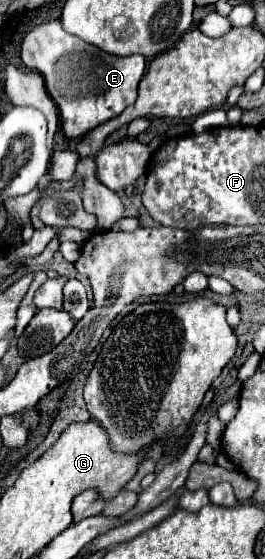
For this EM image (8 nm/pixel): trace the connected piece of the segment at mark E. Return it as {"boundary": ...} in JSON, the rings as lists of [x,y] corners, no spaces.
{"boundary":[[[59,20],[39,24],[23,38],[21,62],[25,68],[43,74],[49,96],[53,98],[53,102],[59,110],[61,130],[65,132],[67,138],[79,138],[79,136],[91,132],[93,128],[97,128],[99,124],[119,116],[127,106],[131,106],[137,100],[137,86],[145,74],[141,70],[141,54],[133,54],[127,58],[105,54],[101,48],[95,48],[95,46],[71,36],[69,32],[65,32]]]}

